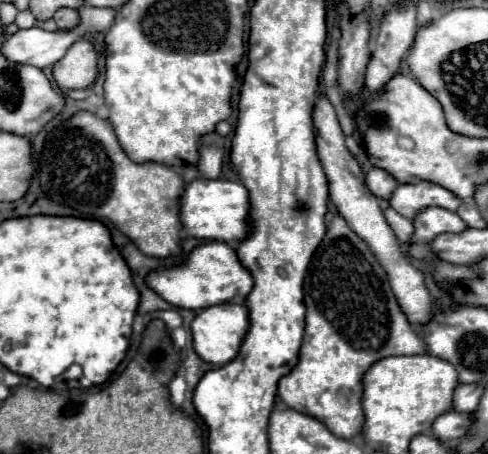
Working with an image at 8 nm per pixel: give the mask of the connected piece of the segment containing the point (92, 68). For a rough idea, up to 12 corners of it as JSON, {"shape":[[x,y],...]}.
{"shape":[[77,40],[53,64],[59,88],[89,88],[99,74],[97,52]]}

